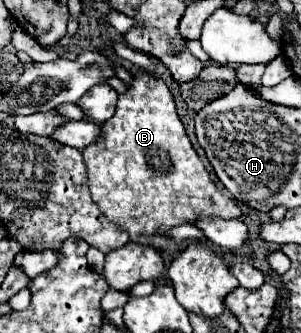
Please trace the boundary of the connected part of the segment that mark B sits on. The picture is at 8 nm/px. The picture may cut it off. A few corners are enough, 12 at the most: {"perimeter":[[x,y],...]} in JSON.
{"perimeter":[[137,70],[81,150],[93,202],[133,242],[199,216],[215,188],[161,78]]}

